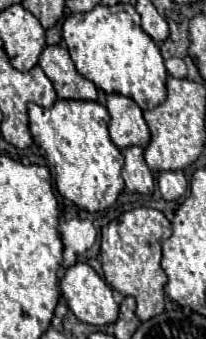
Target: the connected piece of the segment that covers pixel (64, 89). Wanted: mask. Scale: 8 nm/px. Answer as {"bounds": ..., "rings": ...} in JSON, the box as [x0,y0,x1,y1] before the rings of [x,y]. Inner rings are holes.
{"bounds":[40,46,96,100],"rings":[[[46,46],[40,54],[40,68],[56,88],[58,98],[64,100],[96,100],[96,86],[80,76],[66,48]]]}

